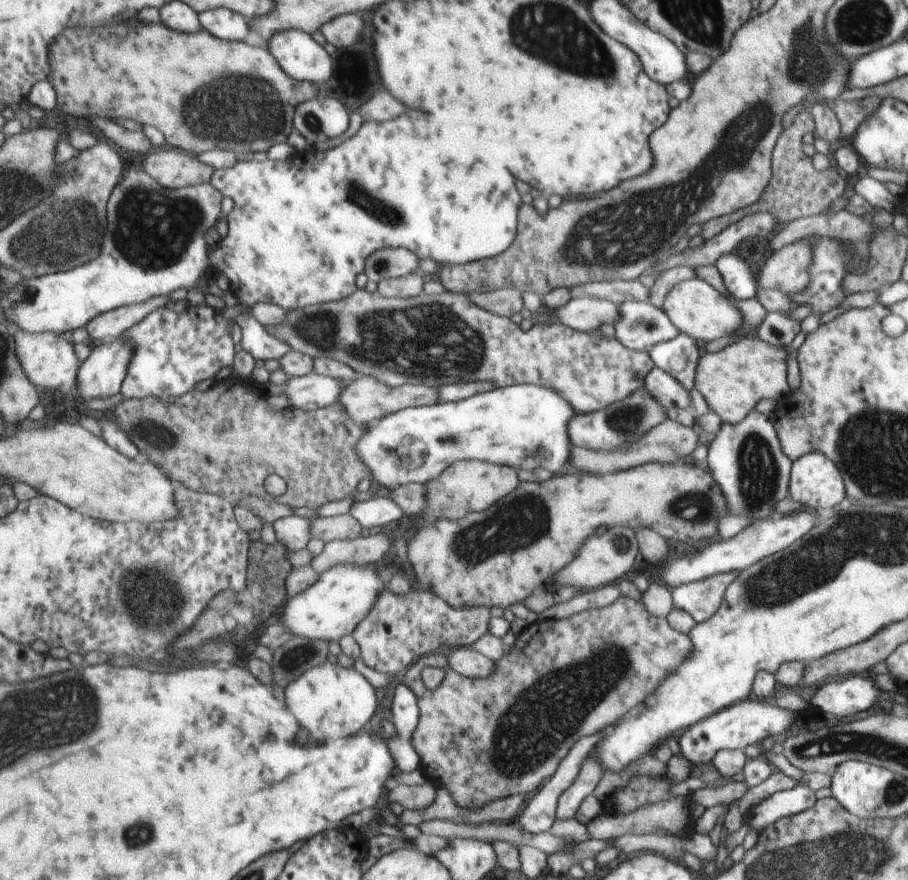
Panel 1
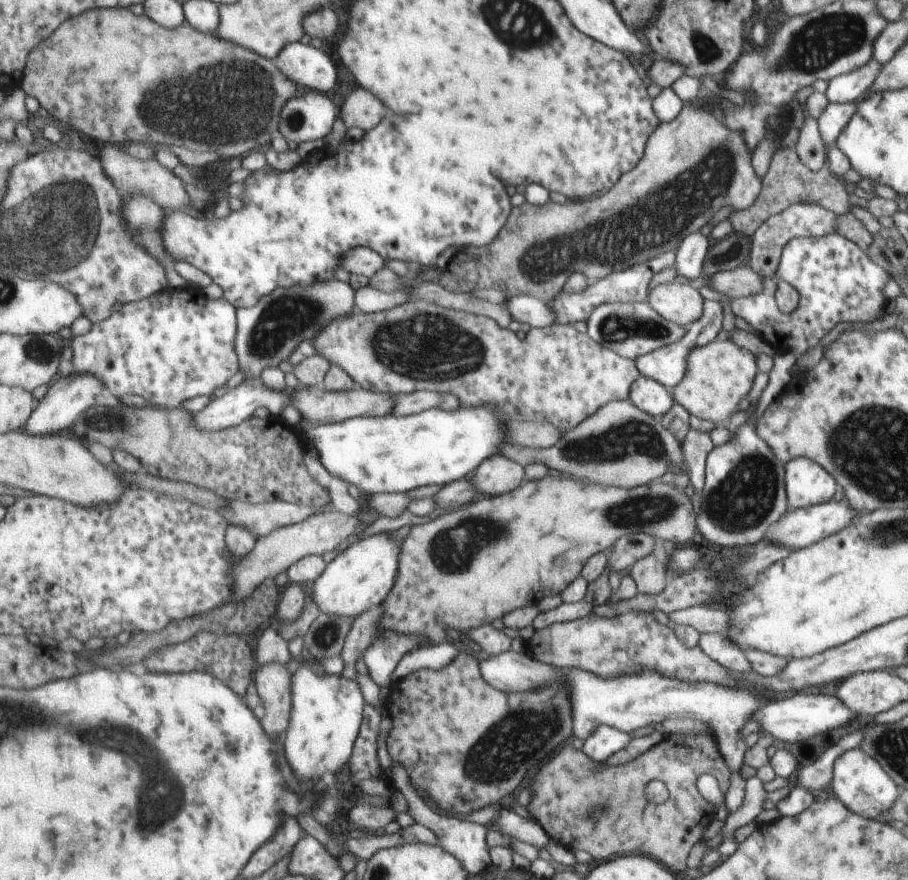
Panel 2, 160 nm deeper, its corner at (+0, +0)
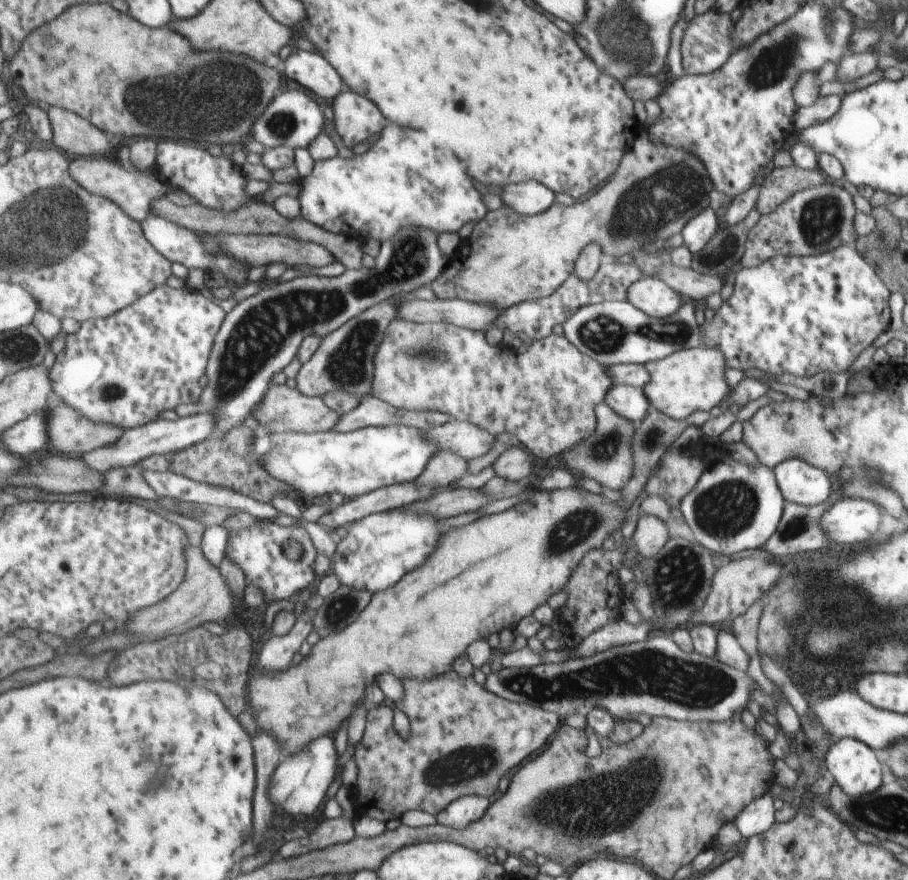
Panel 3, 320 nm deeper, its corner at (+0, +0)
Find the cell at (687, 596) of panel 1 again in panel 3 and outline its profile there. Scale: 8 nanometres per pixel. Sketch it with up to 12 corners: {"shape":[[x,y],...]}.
{"shape":[[785,501],[767,551],[781,557],[832,546],[820,527],[830,501]]}

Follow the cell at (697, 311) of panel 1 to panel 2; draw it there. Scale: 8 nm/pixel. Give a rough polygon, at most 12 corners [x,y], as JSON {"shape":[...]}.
{"shape":[[651,282],[645,302],[662,318],[687,328],[704,301],[691,283]]}

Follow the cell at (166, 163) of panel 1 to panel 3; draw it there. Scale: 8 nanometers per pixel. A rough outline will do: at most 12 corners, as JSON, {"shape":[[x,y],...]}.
{"shape":[[72,158],[70,175],[133,220],[170,190],[110,159]]}

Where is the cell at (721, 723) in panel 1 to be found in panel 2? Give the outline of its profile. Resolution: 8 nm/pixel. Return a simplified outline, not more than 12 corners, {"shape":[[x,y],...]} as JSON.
{"shape":[[801,692],[757,709],[760,735],[793,743],[845,726],[835,695]]}

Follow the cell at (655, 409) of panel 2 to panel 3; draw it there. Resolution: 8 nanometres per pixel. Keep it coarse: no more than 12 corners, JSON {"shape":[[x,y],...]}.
{"shape":[[613,385],[602,400],[631,423],[649,410],[641,388]]}

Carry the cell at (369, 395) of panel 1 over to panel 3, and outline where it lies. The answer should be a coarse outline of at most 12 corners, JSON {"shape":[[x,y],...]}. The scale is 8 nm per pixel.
{"shape":[[271,385],[253,415],[269,435],[333,430],[323,398]]}

